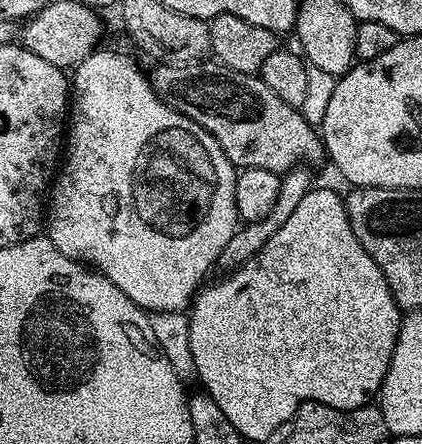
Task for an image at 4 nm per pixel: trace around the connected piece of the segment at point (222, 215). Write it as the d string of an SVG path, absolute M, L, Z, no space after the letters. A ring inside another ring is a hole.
M98 49L82 63L78 63L71 75L71 114L67 119L67 146L47 199L47 237L53 242L55 249L63 253L63 257L71 257L76 263L84 263L86 267L104 275L142 311L185 311L206 282L205 274L216 268L217 258L239 228L235 205L237 177L238 172L232 161L225 156L219 141L215 141L215 137L211 137L211 133L207 133L203 125L167 106L153 90L148 74L144 75L127 56L120 55L117 51Z

